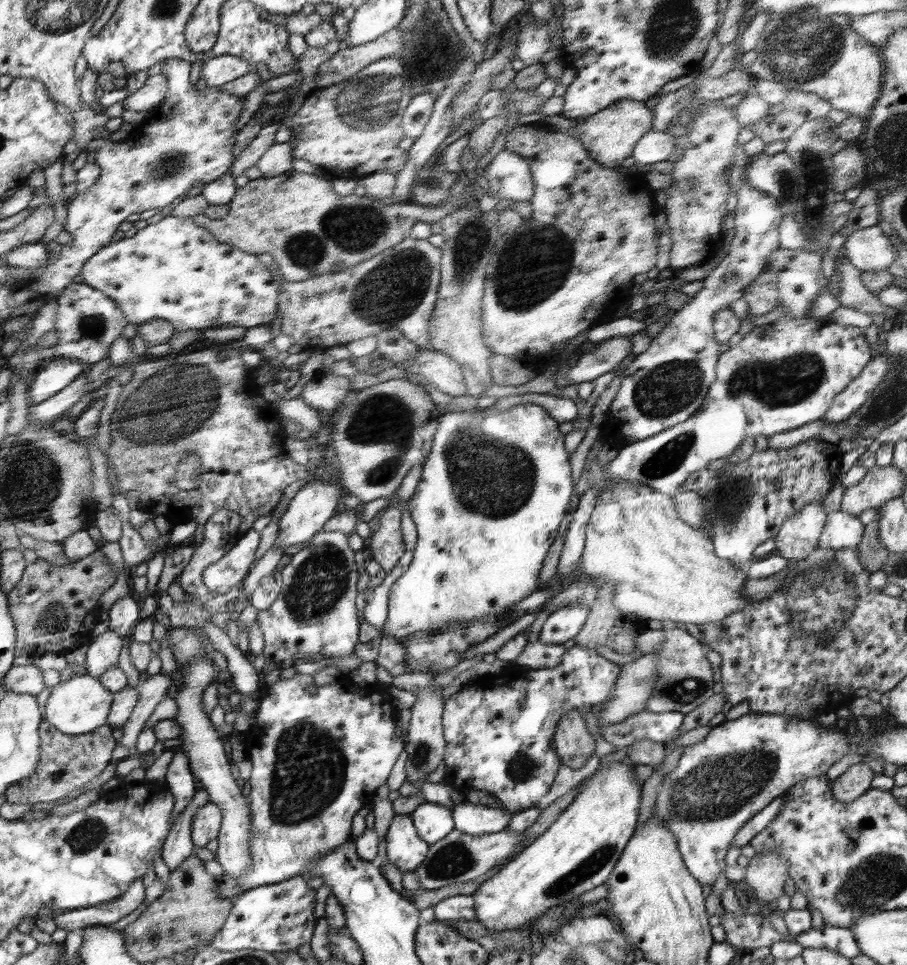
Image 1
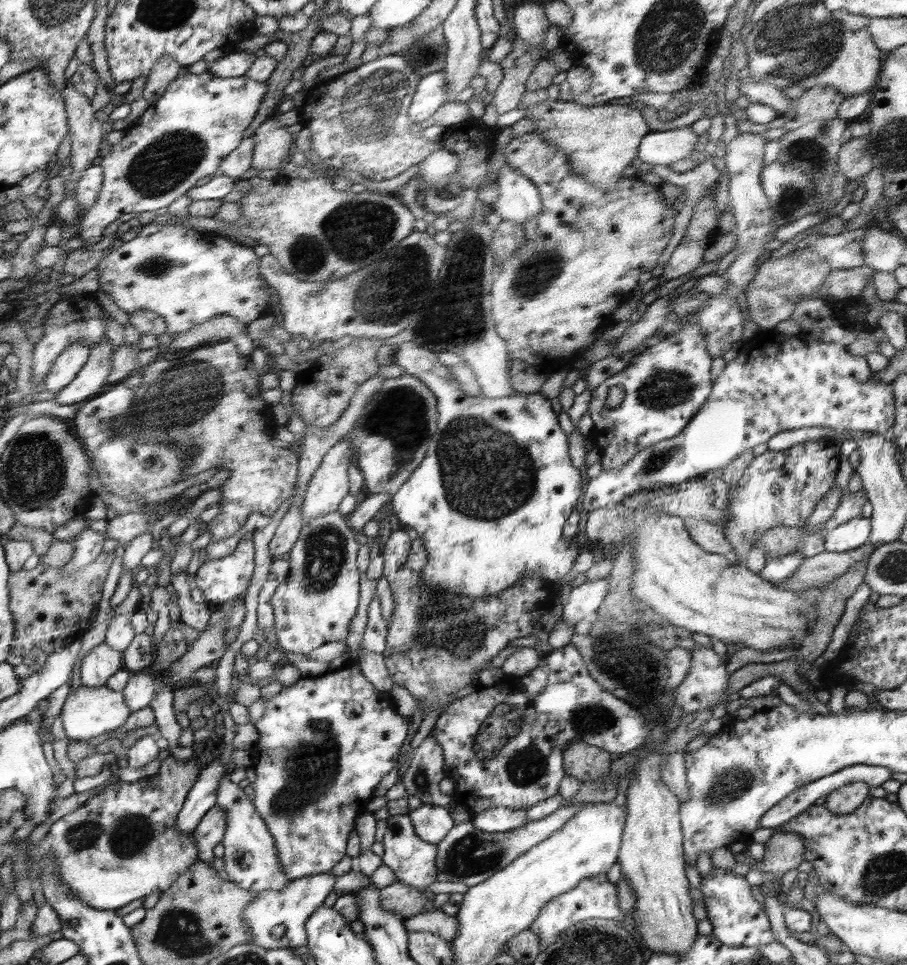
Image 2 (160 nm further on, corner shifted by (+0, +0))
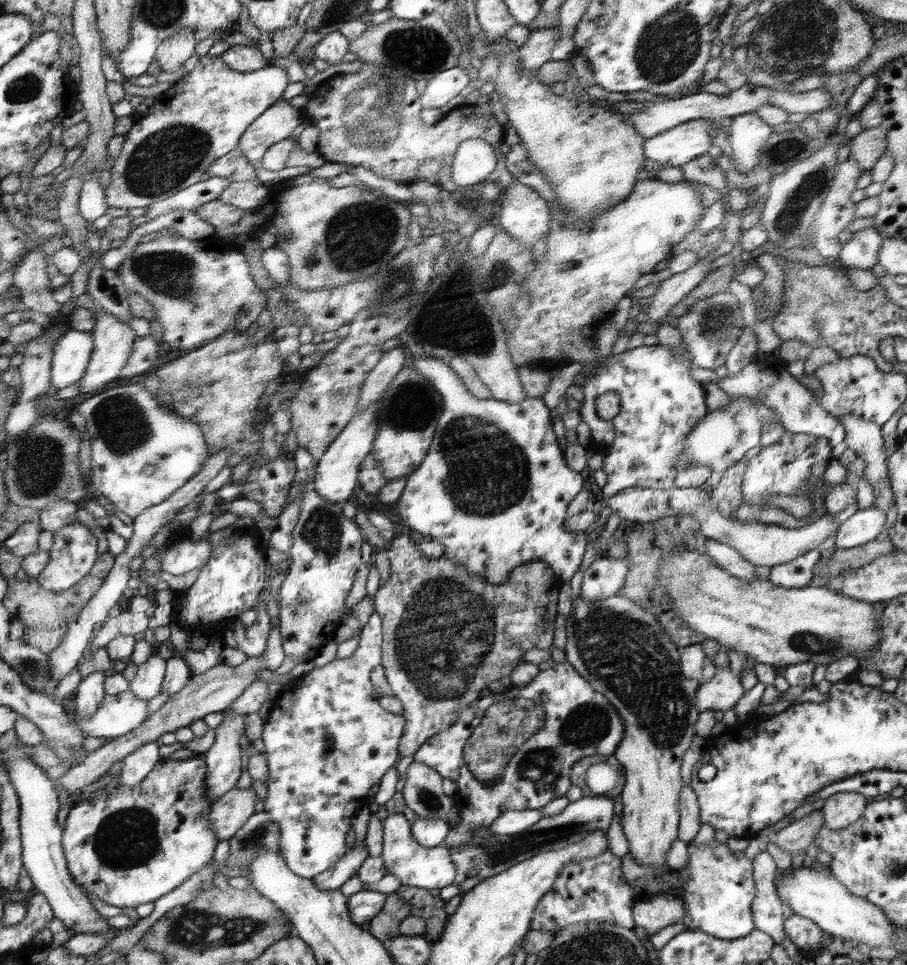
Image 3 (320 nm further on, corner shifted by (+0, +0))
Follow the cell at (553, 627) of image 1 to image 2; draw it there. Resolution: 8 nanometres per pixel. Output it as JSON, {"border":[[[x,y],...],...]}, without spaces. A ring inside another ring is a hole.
{"border":[[[606,578],[585,581],[579,587],[573,588],[567,600],[563,602],[563,612],[559,621],[575,628],[579,620],[592,619],[604,602],[608,591],[609,580]]]}

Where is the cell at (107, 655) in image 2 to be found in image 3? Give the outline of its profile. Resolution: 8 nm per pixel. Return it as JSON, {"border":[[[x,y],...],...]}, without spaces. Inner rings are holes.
{"border":[[[95,671],[82,677],[79,685],[76,687],[76,714],[74,717],[84,718],[85,716],[94,715],[103,705],[103,698],[106,695],[104,685],[108,672]]]}

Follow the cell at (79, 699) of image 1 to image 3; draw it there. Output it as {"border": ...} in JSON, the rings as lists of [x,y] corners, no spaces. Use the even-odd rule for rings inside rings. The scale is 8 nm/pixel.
{"border":[[[131,688],[121,694],[107,694],[94,715],[77,719],[84,738],[118,738],[143,725],[148,714],[148,701],[135,695]]]}

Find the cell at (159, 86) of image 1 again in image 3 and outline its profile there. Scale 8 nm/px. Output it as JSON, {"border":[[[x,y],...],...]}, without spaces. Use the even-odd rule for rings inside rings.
{"border":[[[184,28],[160,44],[155,59],[162,72],[173,73],[183,68],[184,62],[195,52],[196,37],[195,30]]]}

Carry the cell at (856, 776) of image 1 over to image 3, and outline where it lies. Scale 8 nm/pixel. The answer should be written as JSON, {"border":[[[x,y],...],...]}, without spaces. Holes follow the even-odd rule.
{"border":[[[838,792],[826,799],[820,809],[825,818],[825,825],[832,830],[850,826],[865,811],[868,800],[858,792]]]}

